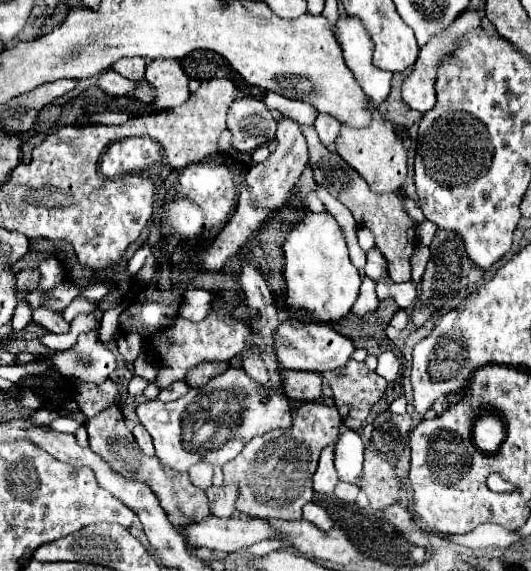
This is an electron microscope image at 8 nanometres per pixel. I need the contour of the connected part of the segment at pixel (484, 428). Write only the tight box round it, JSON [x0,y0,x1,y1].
[472,412,506,454]

